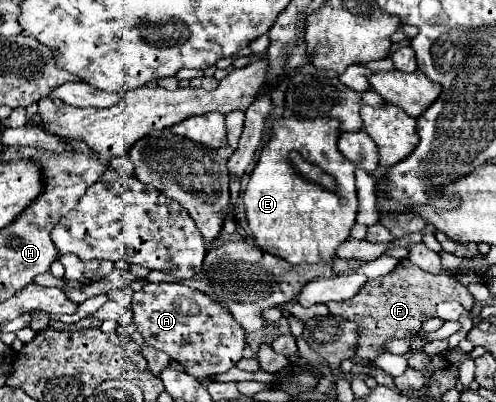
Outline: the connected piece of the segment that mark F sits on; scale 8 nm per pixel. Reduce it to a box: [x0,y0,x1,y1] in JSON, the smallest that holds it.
[327,260,473,360]

